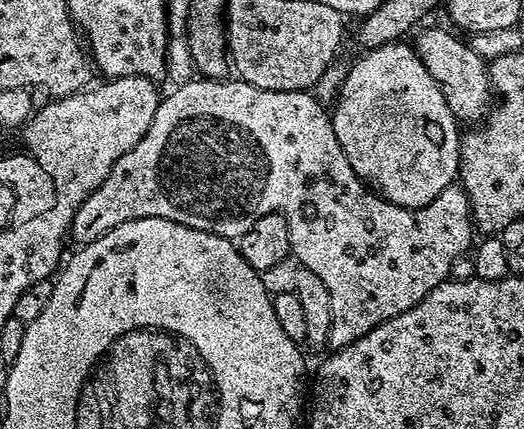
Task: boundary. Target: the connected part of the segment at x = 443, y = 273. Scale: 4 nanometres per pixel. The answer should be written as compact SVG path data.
M194 78L189 84L175 87L175 92L167 100L165 97L159 103L152 126L146 132L146 137L124 158L118 160L110 172L110 177L78 208L78 213L74 216L74 223L70 226L70 236L73 239L78 239L79 245L91 244L93 240L100 238L108 230L112 230L129 220L139 220L140 218L164 218L201 232L211 232L217 236L225 236L228 240L237 241L238 237L248 230L252 230L252 226L256 226L256 222L260 222L260 218L273 212L281 212L290 221L293 255L299 265L305 271L316 274L316 278L320 278L320 282L324 282L324 286L328 286L328 294L332 294L334 322L330 331L329 347L334 350L345 348L353 340L358 340L364 334L371 332L376 326L404 314L412 306L419 304L432 289L440 286L453 273L450 271L453 270L454 263L466 251L468 251L467 253L471 251L470 239L476 236L476 228L472 223L470 199L466 197L466 192L462 187L451 186L444 189L429 207L419 210L409 210L397 207L395 204L389 204L380 196L368 191L366 185L359 180L356 170L352 170L352 162L348 162L348 158L344 154L340 138L337 137L334 129L331 113L325 112L327 109L321 100L306 92L269 92L263 88L255 88L249 82L238 85L230 83Z

